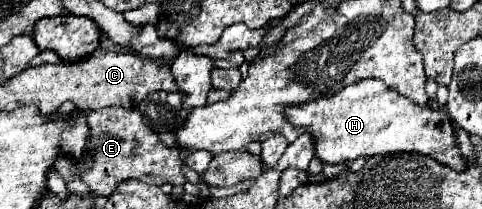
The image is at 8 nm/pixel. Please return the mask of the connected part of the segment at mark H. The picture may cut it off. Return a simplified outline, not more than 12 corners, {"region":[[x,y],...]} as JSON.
{"region":[[380,80],[286,106],[322,164],[418,152],[466,166],[450,120]]}

